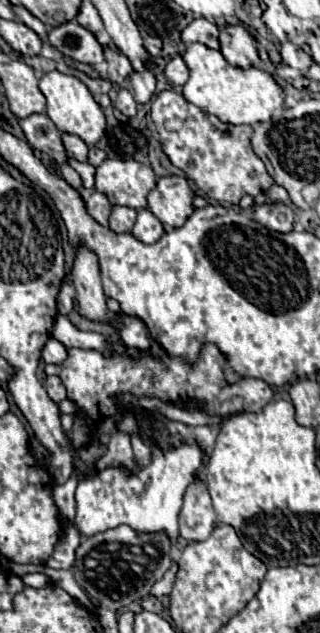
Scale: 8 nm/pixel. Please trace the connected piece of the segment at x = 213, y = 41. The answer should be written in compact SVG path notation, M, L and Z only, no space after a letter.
M205 18L193 20L193 22L183 30L181 38L183 38L185 44L199 42L199 44L205 44L207 48L215 48L215 50L219 50L219 46L221 46L221 44L219 44L219 28L217 28L213 22L205 20Z

